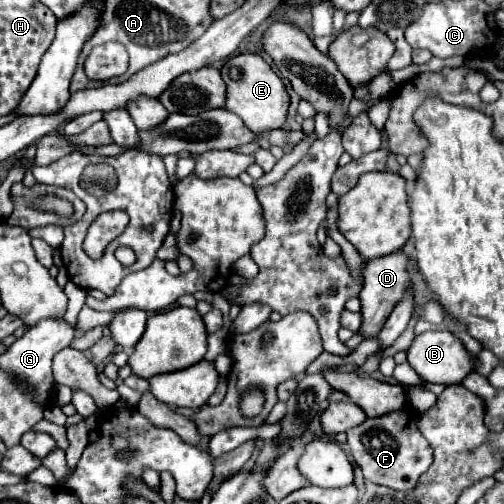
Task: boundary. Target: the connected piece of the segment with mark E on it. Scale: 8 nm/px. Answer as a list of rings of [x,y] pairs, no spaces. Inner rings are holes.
[[[237,54],[225,62],[221,68],[221,76],[227,84],[227,104],[225,108],[233,114],[237,114],[243,124],[255,132],[263,134],[275,128],[283,128],[287,120],[287,108],[289,108],[289,94],[283,84],[283,80],[271,70],[271,66],[259,56],[259,54]]]

